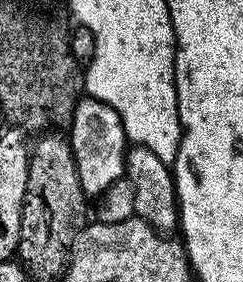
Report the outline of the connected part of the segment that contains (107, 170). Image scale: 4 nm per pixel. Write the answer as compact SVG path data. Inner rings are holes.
M82 97L75 105L73 120L67 128L69 144L73 146L73 156L79 169L79 185L83 185L83 193L87 197L104 196L105 192L115 185L115 181L126 178L125 157L127 140L123 121L119 121L119 113L98 99Z

